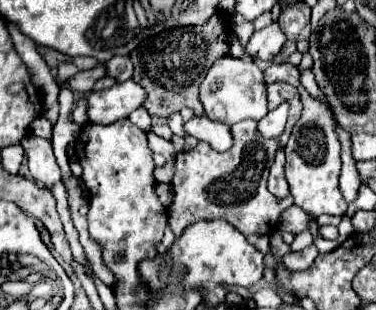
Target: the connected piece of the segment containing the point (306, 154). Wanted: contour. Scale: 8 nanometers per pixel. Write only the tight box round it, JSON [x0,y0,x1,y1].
[265,63,347,217]

